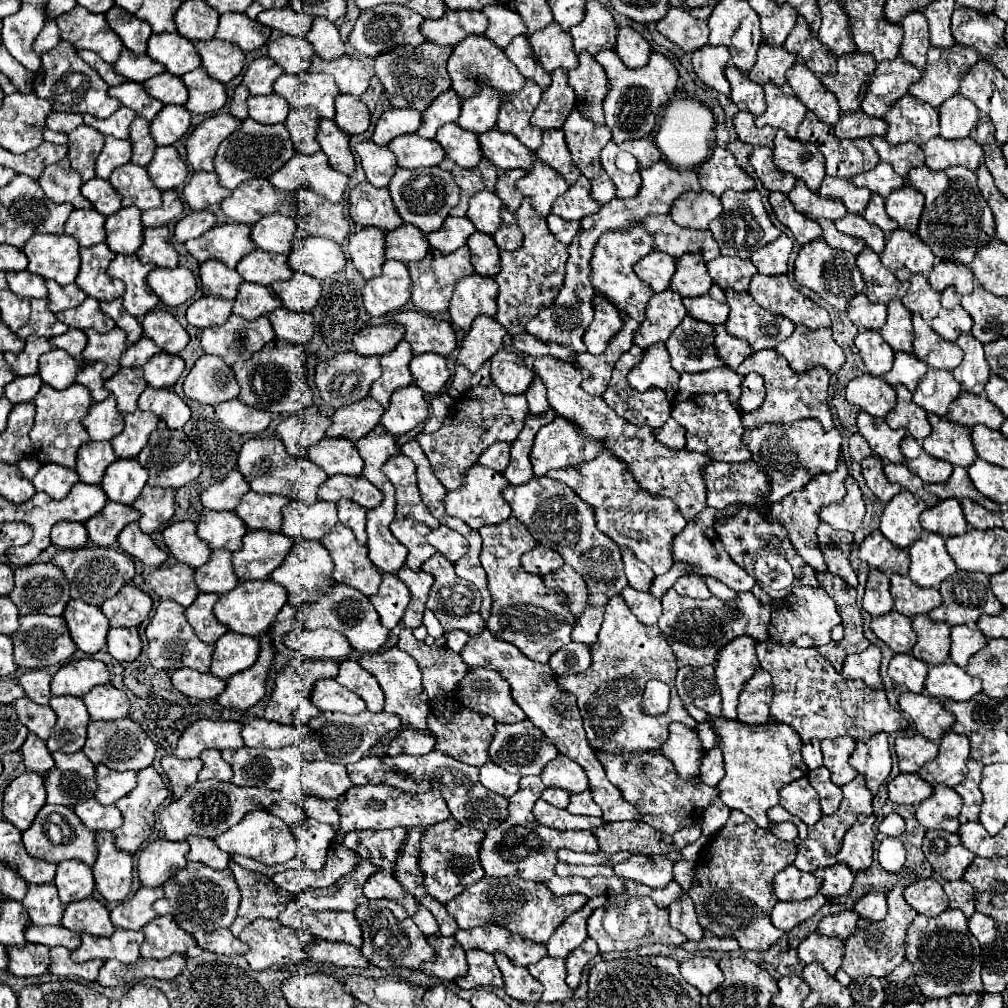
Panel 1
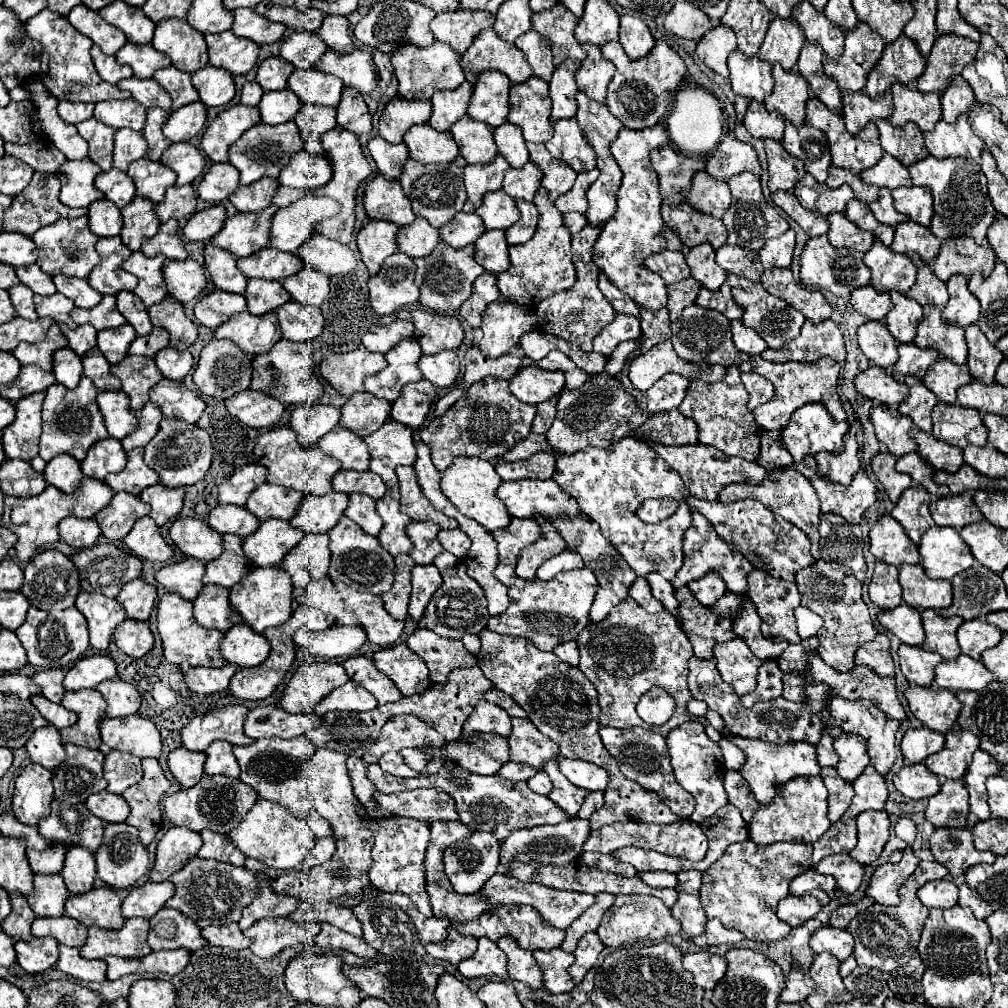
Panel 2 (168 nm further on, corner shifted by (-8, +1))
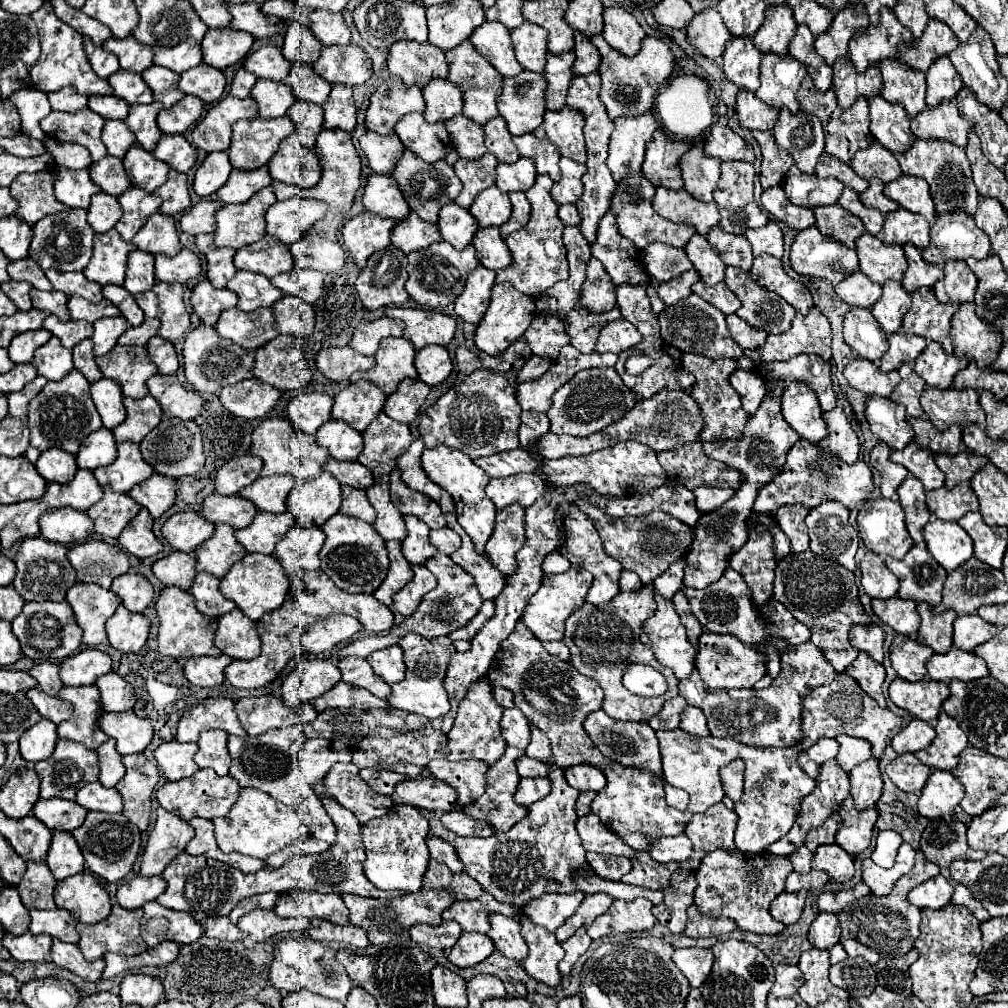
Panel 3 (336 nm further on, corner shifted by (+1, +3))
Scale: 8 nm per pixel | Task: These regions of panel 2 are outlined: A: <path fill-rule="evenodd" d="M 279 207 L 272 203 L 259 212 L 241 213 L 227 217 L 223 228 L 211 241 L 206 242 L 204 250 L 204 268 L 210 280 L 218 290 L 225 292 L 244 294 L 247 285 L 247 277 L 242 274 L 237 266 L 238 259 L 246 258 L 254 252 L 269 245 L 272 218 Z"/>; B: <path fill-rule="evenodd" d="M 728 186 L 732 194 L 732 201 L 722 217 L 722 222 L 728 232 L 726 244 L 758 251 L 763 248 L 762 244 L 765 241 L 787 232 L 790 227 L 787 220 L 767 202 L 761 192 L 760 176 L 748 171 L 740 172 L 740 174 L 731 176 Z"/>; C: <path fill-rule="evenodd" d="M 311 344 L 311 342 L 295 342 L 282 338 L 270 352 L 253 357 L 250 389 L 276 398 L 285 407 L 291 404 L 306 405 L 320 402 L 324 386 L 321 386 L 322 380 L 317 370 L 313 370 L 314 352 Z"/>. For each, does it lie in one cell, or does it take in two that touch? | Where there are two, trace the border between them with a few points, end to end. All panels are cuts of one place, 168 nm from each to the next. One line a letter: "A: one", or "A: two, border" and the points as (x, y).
A: two, border (209, 241), (230, 251), (238, 258)
B: one
C: one

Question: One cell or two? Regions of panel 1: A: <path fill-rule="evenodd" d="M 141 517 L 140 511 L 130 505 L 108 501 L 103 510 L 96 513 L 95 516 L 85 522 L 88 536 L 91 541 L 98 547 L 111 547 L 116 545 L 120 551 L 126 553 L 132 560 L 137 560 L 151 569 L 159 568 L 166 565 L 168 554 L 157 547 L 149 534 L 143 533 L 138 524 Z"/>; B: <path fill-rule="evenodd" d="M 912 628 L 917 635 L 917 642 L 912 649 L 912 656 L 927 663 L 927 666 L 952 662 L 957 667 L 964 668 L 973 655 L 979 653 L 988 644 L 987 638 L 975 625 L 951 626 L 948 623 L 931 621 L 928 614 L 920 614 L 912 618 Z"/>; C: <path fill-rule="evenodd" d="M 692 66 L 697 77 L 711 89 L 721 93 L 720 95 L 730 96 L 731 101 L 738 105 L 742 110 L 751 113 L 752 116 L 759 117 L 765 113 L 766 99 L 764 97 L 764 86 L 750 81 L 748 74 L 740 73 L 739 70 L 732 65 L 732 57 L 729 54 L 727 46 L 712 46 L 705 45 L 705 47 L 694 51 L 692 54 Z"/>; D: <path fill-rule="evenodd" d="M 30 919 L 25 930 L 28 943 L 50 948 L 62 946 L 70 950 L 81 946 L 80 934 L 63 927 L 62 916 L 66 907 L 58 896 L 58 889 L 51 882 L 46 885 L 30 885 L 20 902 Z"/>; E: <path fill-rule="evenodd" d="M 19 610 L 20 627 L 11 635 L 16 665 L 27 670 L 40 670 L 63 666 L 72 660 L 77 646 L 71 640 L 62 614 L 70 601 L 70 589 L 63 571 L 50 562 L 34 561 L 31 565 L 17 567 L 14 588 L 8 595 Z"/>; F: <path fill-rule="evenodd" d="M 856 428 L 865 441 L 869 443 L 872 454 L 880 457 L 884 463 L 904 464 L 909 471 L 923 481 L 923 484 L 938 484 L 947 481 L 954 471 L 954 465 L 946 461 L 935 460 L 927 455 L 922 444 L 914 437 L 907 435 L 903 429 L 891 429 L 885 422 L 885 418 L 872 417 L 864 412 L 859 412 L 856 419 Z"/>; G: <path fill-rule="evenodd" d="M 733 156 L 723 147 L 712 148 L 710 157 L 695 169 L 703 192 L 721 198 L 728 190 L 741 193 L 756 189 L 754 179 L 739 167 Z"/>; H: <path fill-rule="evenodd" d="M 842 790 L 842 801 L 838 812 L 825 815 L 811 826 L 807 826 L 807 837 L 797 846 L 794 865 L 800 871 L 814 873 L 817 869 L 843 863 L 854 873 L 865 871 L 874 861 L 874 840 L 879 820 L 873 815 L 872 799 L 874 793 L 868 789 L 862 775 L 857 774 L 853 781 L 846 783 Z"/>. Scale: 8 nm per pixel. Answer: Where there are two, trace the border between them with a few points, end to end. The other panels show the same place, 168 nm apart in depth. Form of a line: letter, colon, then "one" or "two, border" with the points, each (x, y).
A: two, border (137, 522), (129, 522), (118, 533), (116, 545)
B: two, border (951, 628), (949, 631), (949, 660)
C: two, border (730, 62), (724, 68), (724, 74), (730, 88), (730, 95)
D: two, border (30, 924), (46, 925), (61, 924)
E: two, border (20, 616), (32, 613), (61, 616)
F: two, border (906, 434), (899, 443), (904, 463)
G: one
H: two, border (872, 814), (860, 815), (846, 831), (835, 855), (838, 862)

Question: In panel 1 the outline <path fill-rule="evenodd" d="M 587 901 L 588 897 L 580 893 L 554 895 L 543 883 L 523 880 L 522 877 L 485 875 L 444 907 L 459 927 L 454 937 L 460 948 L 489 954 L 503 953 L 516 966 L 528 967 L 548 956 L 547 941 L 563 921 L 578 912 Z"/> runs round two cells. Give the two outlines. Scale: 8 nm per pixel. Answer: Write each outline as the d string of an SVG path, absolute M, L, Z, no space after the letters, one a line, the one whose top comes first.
M485 875L470 888L465 889L461 895L447 902L444 907L449 916L455 920L459 930L468 931L478 926L497 925L524 940L533 941L535 944L546 944L563 921L578 912L587 901L588 897L580 893L554 895L543 883L523 880L522 877Z
M483 925L468 931L455 932L455 940L465 951L480 950L489 954L503 953L513 964L528 967L548 956L546 944L524 940L508 929L497 925Z

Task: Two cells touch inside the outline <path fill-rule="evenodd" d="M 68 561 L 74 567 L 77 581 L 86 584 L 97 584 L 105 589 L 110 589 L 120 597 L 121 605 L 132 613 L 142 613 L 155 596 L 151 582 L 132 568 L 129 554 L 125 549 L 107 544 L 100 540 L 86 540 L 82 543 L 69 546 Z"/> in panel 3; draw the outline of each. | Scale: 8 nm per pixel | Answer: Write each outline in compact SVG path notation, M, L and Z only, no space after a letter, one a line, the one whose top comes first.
M88 539L82 543L69 546L67 558L71 566L74 567L78 582L97 584L97 586L105 589L110 588L114 578L129 573L133 568L129 554L125 549L121 550L118 546L100 540Z
M133 569L114 578L109 589L120 597L121 605L132 613L142 613L155 596L151 582Z

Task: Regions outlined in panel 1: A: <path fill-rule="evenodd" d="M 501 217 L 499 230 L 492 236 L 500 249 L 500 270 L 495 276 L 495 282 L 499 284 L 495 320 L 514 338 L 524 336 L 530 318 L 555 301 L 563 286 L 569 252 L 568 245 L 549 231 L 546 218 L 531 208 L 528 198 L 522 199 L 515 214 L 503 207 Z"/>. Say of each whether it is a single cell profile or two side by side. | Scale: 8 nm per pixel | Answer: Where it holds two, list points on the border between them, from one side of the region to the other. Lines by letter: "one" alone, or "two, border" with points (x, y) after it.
A: two, border (514, 214), (516, 225), (522, 233), (522, 242), (513, 250), (500, 250)

